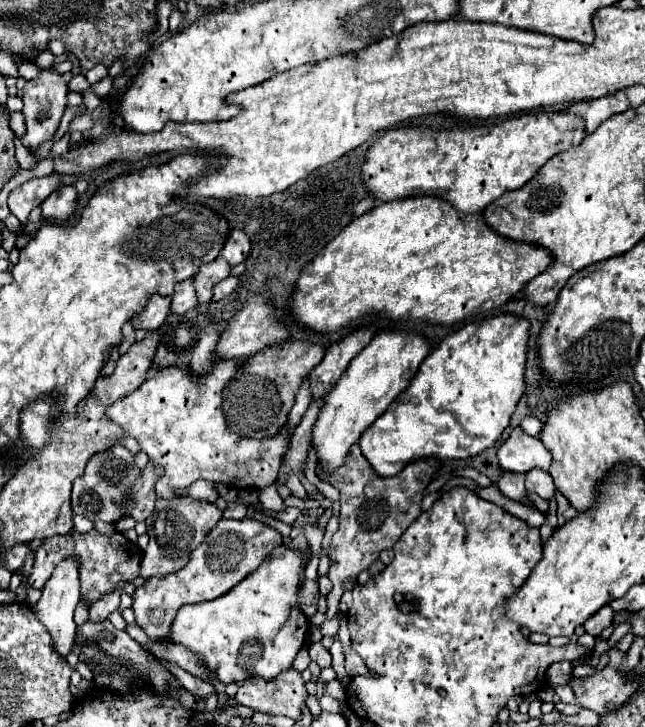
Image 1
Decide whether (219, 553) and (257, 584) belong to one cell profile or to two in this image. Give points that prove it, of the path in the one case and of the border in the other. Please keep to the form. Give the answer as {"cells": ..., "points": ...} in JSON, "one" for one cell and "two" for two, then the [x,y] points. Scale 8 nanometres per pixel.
{"cells":"two","points":[[195,604],[216,600],[219,596],[227,594],[243,578],[250,577],[266,561],[267,556],[272,554],[275,548],[283,545]]}

